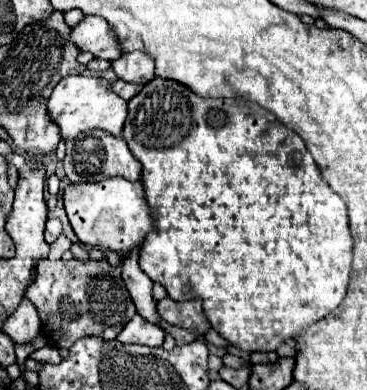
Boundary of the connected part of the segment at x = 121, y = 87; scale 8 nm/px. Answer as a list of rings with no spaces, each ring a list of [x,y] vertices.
[[[117,80],[115,84],[113,84],[113,90],[121,96],[121,98],[125,98],[125,100],[131,100],[135,94],[139,94],[141,92],[141,84],[131,84],[131,82],[125,82],[125,80]]]

